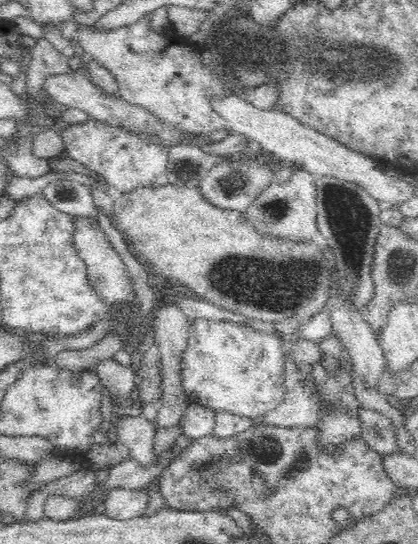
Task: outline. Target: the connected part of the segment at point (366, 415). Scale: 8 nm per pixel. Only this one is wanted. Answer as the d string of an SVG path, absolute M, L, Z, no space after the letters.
M362 406L358 408L356 417L360 419L361 436L372 450L384 455L400 452L394 433L395 426L390 418Z

